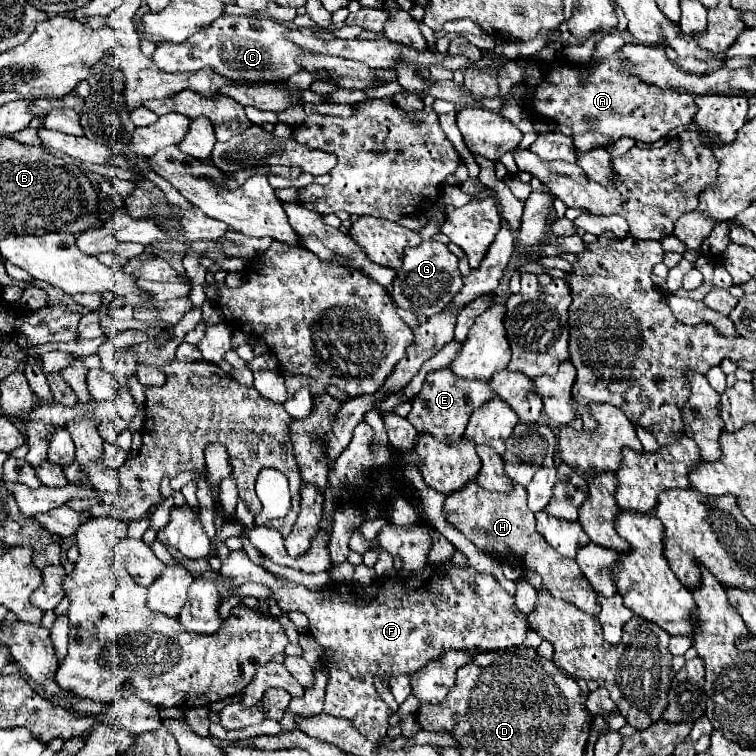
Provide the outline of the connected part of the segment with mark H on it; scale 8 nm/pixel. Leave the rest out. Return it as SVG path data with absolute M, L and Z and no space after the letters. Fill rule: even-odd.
M470 482L462 494L446 496L444 500L444 518L450 526L454 526L458 532L462 532L466 538L470 538L476 546L490 546L490 556L504 564L504 560L512 568L532 570L538 572L544 580L546 590L554 598L572 602L582 612L598 616L598 602L594 596L594 590L590 590L590 582L582 578L582 572L578 570L578 564L570 558L562 558L538 532L536 532L536 520L534 514L528 510L526 504L526 490L520 484L514 484L512 494L496 494L480 488L476 482Z

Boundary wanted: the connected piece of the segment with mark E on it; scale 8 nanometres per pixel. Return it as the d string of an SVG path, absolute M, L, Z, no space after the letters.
M440 368L426 376L422 390L412 400L412 410L406 420L422 434L432 434L440 442L454 444L462 440L462 430L466 428L470 414L486 404L492 396L494 392L490 390L488 382L466 382L464 378L454 378L450 368Z

